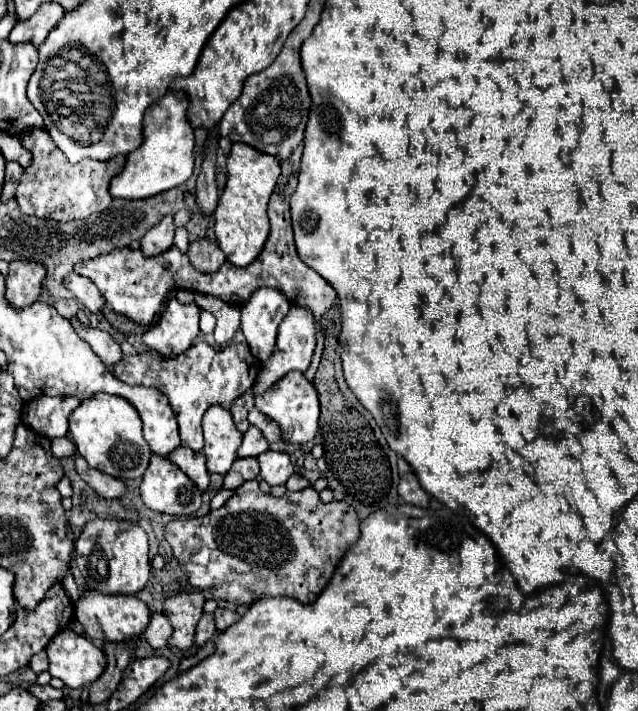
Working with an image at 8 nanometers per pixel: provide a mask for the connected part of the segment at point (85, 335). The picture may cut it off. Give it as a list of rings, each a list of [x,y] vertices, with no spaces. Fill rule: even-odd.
[[[76,316],[70,322],[72,322],[74,330],[78,332],[78,336],[92,346],[92,350],[98,354],[98,358],[108,368],[112,368],[122,358],[122,350],[120,350],[118,342],[114,342],[114,338],[108,332],[98,330],[98,328],[92,328],[92,326],[84,326]]]

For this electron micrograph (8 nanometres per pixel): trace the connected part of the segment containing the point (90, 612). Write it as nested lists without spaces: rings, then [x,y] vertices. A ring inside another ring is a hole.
[[[86,592],[80,596],[76,606],[76,620],[84,626],[84,632],[92,640],[102,642],[130,642],[144,634],[144,628],[150,620],[150,610],[146,602],[138,600],[136,596],[104,596],[98,592]]]

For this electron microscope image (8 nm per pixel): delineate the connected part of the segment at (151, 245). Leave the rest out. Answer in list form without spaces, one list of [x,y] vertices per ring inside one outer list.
[[[164,216],[156,228],[150,228],[140,240],[140,250],[144,256],[158,256],[170,250],[174,244],[174,222],[172,216]]]

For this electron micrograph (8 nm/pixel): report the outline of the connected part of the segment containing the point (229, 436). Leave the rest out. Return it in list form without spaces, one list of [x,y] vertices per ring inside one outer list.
[[[212,406],[204,414],[204,456],[208,472],[226,474],[236,460],[242,434],[234,426],[232,414],[222,406]]]

